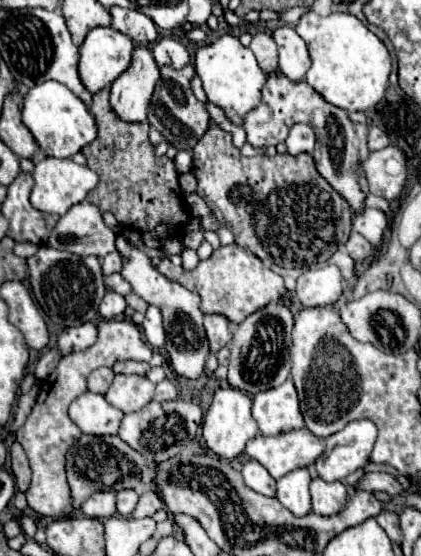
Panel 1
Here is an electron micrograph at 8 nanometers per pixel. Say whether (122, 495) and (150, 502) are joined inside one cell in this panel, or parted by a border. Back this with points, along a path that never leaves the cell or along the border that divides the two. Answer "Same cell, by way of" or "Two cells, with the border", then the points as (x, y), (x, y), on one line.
Two cells, with the border (130, 517), (130, 515), (135, 511), (135, 508), (137, 507), (137, 502), (140, 498), (139, 494)

